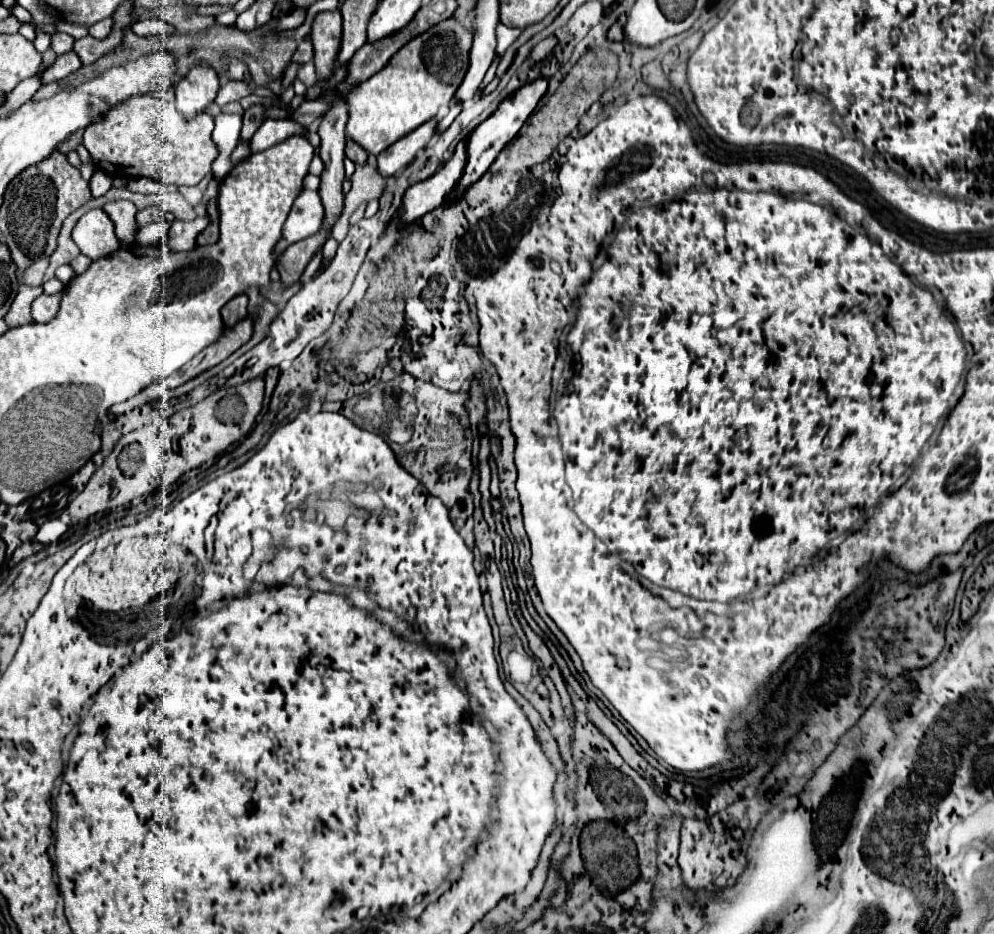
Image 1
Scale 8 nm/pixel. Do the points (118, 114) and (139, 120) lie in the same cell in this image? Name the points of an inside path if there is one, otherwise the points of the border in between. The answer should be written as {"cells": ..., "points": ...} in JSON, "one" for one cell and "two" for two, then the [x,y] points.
{"cells":"one","points":[[133,116]]}

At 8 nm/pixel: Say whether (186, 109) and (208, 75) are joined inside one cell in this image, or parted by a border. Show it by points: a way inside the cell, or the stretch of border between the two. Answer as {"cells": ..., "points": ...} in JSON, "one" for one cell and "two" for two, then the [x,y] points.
{"cells":"one","points":[[199,93]]}

